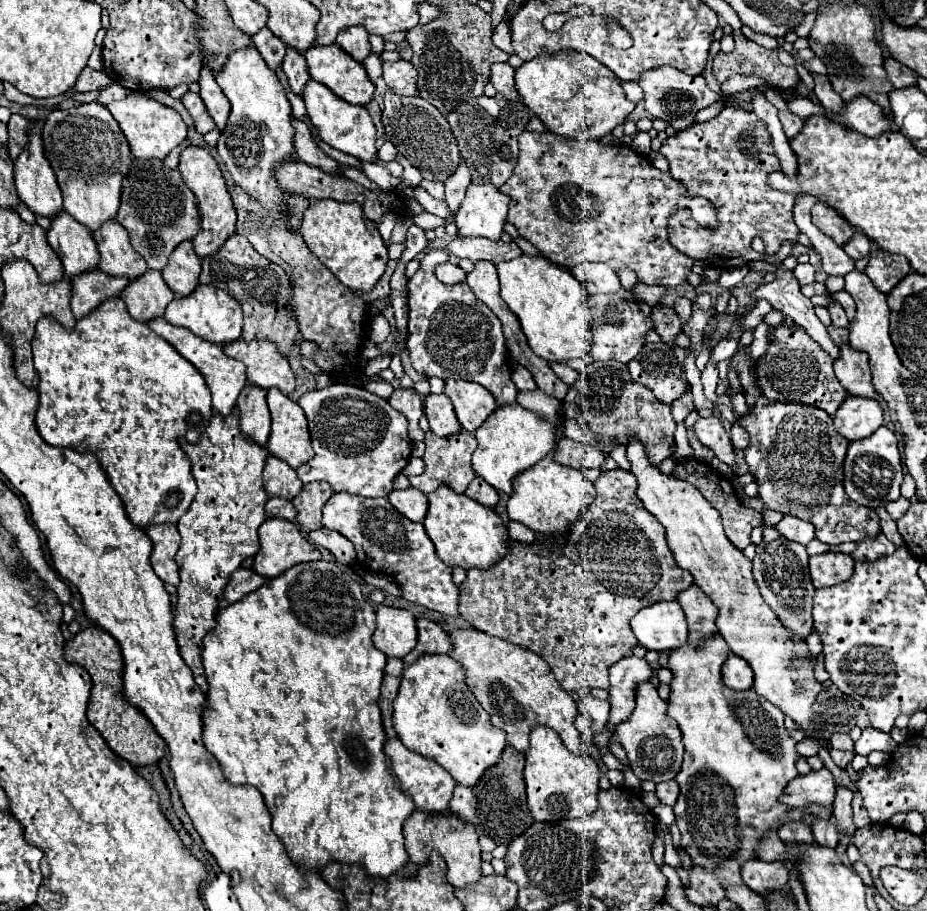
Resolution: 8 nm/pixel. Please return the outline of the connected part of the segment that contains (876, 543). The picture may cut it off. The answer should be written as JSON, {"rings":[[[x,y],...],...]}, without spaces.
{"rings":[[[879,534],[877,538],[863,538],[861,542],[857,542],[857,548],[851,552],[851,556],[855,560],[877,560],[879,556],[893,552],[893,548],[895,544]]]}

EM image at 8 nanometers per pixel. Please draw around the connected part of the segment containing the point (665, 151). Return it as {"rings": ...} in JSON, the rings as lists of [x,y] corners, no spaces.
{"rings":[[[725,106],[717,118],[703,124],[697,122],[693,124],[693,128],[689,128],[689,132],[681,132],[673,138],[667,138],[665,142],[662,142],[659,152],[667,158],[671,176],[675,180],[681,180],[689,188],[689,192],[693,192],[695,196],[707,198],[717,210],[719,224],[715,228],[705,228],[697,224],[689,210],[675,212],[669,218],[669,242],[679,252],[715,268],[739,268],[761,258],[761,254],[751,248],[753,238],[763,240],[765,254],[777,254],[783,242],[797,244],[797,236],[801,232],[793,220],[793,206],[799,196],[779,192],[769,186],[767,176],[771,172],[781,172],[781,164],[779,164],[779,158],[775,156],[775,148],[773,148],[771,134],[767,132],[767,124],[759,120],[755,112],[743,110],[741,106]]]}

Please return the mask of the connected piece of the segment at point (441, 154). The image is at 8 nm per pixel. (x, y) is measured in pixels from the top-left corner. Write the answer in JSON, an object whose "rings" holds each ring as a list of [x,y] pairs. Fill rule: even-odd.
{"rings":[[[385,92],[383,106],[385,108],[383,108],[381,120],[385,126],[385,134],[395,144],[397,152],[403,154],[415,168],[419,168],[425,180],[445,182],[461,162],[461,154],[451,134],[451,128],[447,124],[447,118],[441,116],[437,108],[433,108],[427,100],[419,96],[403,98],[393,92]]]}

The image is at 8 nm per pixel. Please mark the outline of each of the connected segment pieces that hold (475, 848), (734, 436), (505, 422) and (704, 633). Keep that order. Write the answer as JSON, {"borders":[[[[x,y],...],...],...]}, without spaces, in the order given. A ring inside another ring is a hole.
{"borders":[[[[413,810],[413,816],[409,816],[403,824],[403,836],[405,836],[405,848],[409,852],[409,860],[415,864],[423,864],[429,858],[431,850],[437,850],[447,864],[447,878],[455,888],[465,888],[467,884],[473,884],[477,878],[481,878],[481,846],[477,842],[477,832],[475,826],[459,820],[453,812],[443,812],[443,814],[431,814],[423,810]],[[435,816],[447,816],[445,822],[435,822]]],[[[735,420],[731,426],[731,440],[733,440],[733,446],[737,450],[743,450],[749,444],[749,432],[741,426],[739,420]]],[[[513,402],[509,406],[499,406],[475,430],[475,438],[477,438],[479,446],[473,454],[473,468],[495,490],[513,494],[513,476],[517,476],[525,468],[537,464],[541,458],[545,458],[557,444],[555,436],[557,436],[555,424],[539,418],[539,414],[535,414],[531,410],[525,410],[517,402]]],[[[693,584],[683,592],[679,592],[677,602],[681,604],[689,624],[689,642],[693,644],[705,642],[717,632],[717,626],[715,626],[717,606],[699,586]]]]}

